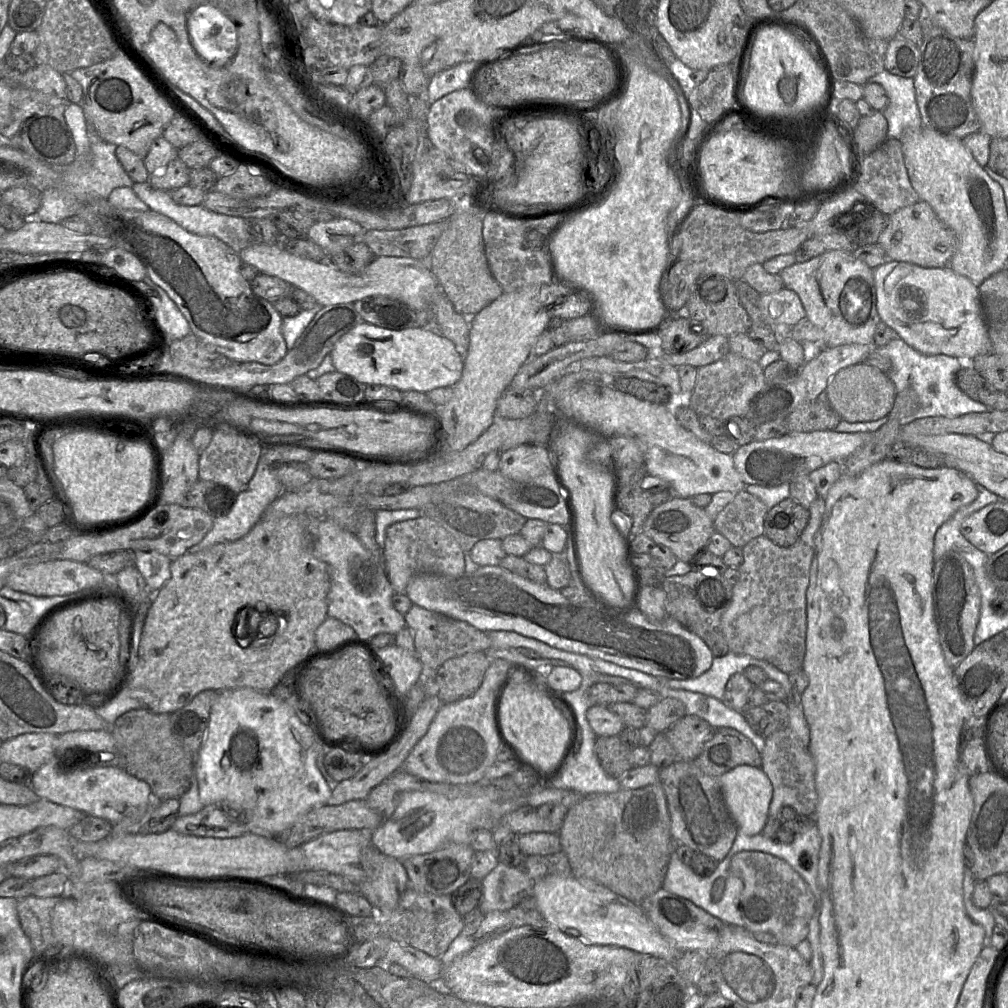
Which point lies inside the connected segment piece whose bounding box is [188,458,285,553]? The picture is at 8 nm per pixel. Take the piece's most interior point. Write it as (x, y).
(251, 502)

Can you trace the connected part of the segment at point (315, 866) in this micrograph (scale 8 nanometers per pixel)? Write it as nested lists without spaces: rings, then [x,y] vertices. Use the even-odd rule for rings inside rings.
[[[368,829],[338,830],[295,847],[299,848],[304,855],[304,870],[291,875],[318,871],[342,875],[353,882],[356,889],[372,904],[374,915],[381,920],[388,918],[409,887],[409,879],[402,860],[383,854],[373,844],[372,831]]]

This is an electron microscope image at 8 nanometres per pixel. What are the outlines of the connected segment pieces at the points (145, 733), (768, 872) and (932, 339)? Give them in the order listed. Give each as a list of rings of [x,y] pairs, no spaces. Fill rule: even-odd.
[[[147,708],[130,710],[121,715],[113,726],[113,736],[126,772],[149,784],[153,794],[162,799],[179,799],[195,777],[190,752],[176,740],[171,729],[172,713],[154,713]]]
[[[743,851],[732,858],[730,874],[743,882],[739,911],[749,933],[769,933],[777,943],[794,948],[807,938],[815,898],[807,883],[786,861],[762,852]]]
[[[891,260],[873,269],[876,308],[880,318],[909,346],[925,355],[947,355],[970,362],[979,355],[990,354],[991,341],[983,316],[979,286],[954,272],[948,265],[926,268],[908,262]]]

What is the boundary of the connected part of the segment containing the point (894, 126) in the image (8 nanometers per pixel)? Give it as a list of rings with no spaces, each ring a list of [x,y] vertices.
[[[884,69],[868,82],[881,85],[888,96],[889,103],[881,111],[888,123],[888,137],[900,139],[905,130],[918,130],[923,126],[913,78],[897,76]]]

